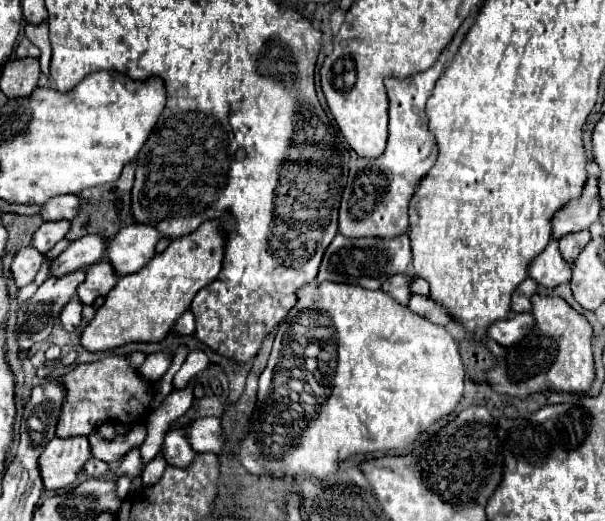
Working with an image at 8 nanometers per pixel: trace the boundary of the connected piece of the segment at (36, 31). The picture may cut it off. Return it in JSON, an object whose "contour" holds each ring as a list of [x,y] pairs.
{"contour":[[[43,19],[43,21],[41,21],[41,23],[37,23],[37,25],[27,23],[27,25],[25,25],[25,35],[27,35],[27,39],[29,39],[33,45],[37,45],[37,47],[39,47],[39,51],[41,51],[41,57],[39,57],[39,61],[41,61],[41,71],[43,71],[45,75],[49,75],[51,45],[49,45],[47,21]]]}

